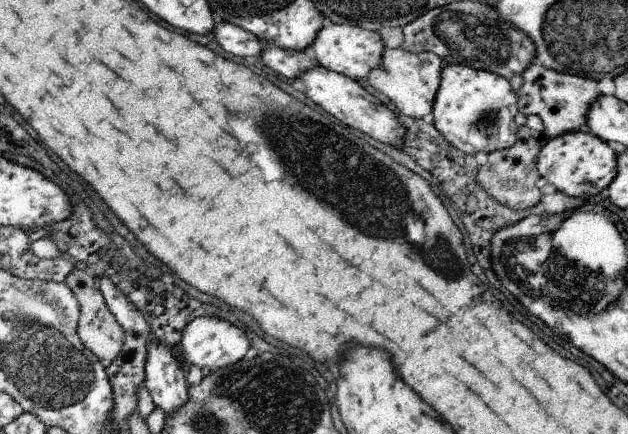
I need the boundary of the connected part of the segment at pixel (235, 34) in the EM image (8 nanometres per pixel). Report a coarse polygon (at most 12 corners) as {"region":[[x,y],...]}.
{"region":[[232,23],[214,28],[216,42],[234,56],[262,56],[254,34]]}

